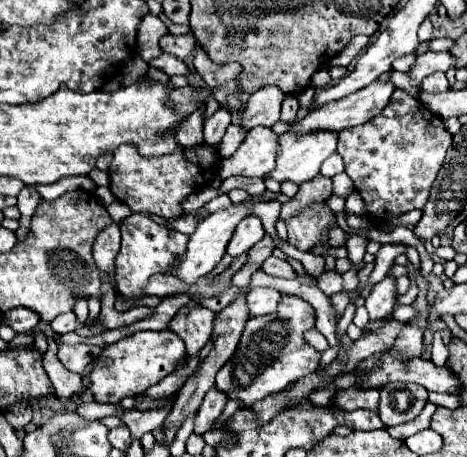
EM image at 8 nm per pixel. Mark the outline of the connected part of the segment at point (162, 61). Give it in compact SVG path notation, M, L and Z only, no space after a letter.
M161 54L159 58L153 58L151 62L147 62L151 68L157 68L161 72L165 72L167 76L175 76L175 74L187 74L187 66L185 62L177 60L171 54Z

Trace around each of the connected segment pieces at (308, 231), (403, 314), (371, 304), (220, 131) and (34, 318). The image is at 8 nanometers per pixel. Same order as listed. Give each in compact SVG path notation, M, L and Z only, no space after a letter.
M325 202L313 204L309 210L287 220L289 244L299 250L311 250L319 242L323 228L329 224L335 224L335 214L325 206Z
M399 306L399 308L395 308L393 318L395 318L395 320L401 320L401 322L411 322L411 320L417 318L417 312L415 312L413 306L403 306L403 308Z
M385 276L381 282L377 282L371 290L371 294L365 300L365 308L369 310L371 320L387 318L393 310L393 304L397 300L397 280Z
M219 108L207 122L205 122L205 128L203 128L203 140L209 144L209 146L219 146L223 134L225 134L225 128L231 124L231 114L225 110L225 108Z
M15 308L15 310L7 310L1 314L3 320L7 320L9 328L13 328L17 334L27 334L29 330L33 330L39 324L39 316L33 314L27 308Z

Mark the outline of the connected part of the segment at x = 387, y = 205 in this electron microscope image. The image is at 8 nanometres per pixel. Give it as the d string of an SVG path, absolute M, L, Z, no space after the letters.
M395 90L391 102L383 112L369 122L339 132L337 152L343 156L345 172L355 182L363 202L365 214L379 222L393 222L405 212L423 210L429 190L443 166L445 154L451 146L451 134L443 122L413 96Z

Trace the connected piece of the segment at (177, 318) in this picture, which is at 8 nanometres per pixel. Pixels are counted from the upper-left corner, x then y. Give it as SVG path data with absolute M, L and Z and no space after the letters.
M207 308L177 310L177 314L169 322L169 328L185 342L187 354L195 354L209 342L213 330L213 318L215 314Z

